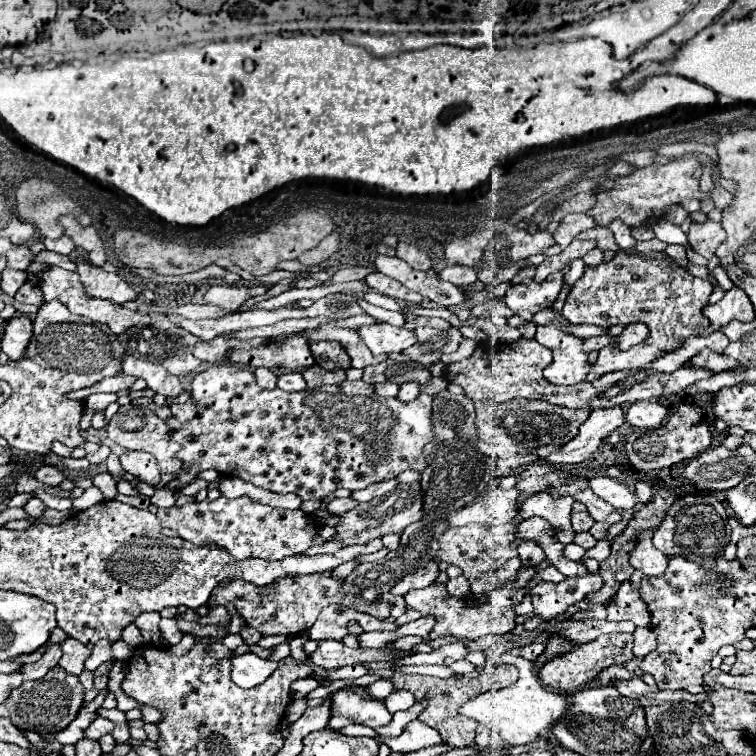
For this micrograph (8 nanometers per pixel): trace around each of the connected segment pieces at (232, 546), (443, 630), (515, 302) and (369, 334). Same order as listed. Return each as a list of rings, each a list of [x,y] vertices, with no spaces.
[[[218,497],[214,501],[192,501],[182,507],[174,505],[168,509],[158,509],[158,519],[162,527],[174,529],[180,533],[182,539],[192,541],[194,545],[208,545],[208,547],[224,547],[228,553],[234,555],[236,561],[244,561],[250,557],[266,559],[266,561],[280,561],[290,555],[300,555],[312,545],[326,543],[320,537],[322,523],[300,509],[288,511],[288,509],[272,509],[270,505],[262,505],[258,501],[252,501],[250,497]]]
[[[432,583],[424,589],[418,591],[408,591],[404,595],[404,601],[410,609],[420,611],[424,617],[432,615],[436,617],[436,625],[432,627],[432,631],[428,633],[428,639],[440,639],[440,637],[460,637],[460,639],[477,640],[486,635],[504,635],[508,631],[512,631],[516,627],[516,613],[512,609],[506,607],[498,607],[498,609],[490,609],[488,603],[484,605],[468,605],[466,599],[458,599],[448,595],[446,585],[442,583]]]
[[[554,271],[544,283],[524,281],[518,285],[510,285],[504,301],[506,305],[526,321],[532,321],[534,313],[546,309],[554,303],[560,289],[564,285],[564,271]]]
[[[374,323],[358,329],[362,341],[372,351],[372,355],[382,353],[402,353],[416,343],[414,331],[404,327],[394,327],[388,323]]]

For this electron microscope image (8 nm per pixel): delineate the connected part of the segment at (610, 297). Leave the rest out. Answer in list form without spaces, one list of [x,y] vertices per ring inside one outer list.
[[[622,251],[608,263],[586,267],[584,275],[572,287],[562,315],[570,323],[586,323],[592,319],[594,325],[618,325],[618,323],[644,323],[650,329],[646,343],[674,351],[682,347],[690,335],[704,335],[710,321],[702,315],[702,307],[708,303],[712,283],[696,279],[682,267],[672,267],[666,261],[650,261]]]

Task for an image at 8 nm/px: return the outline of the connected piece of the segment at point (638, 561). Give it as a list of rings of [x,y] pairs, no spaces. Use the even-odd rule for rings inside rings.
[[[646,529],[636,535],[636,547],[630,553],[630,563],[634,569],[644,571],[644,575],[662,575],[668,557],[652,545],[652,535],[656,529]]]

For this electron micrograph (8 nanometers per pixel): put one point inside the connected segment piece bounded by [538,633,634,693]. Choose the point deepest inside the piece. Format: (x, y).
(566, 673)

